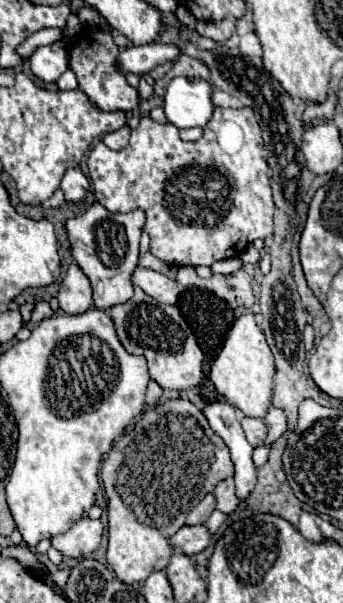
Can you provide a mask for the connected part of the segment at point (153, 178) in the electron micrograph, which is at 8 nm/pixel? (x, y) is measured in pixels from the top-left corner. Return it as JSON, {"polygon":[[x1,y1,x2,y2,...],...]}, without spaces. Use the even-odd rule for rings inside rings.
{"polygon":[[215,107,203,137,195,143,181,141,175,125,143,117,139,127,131,131,131,139,125,149,111,151,97,141,89,153,87,165,95,197,111,213,127,213,137,207,145,211,145,231,151,237,151,253,167,265,209,267,215,261,241,255,255,239,265,239,273,233,273,199,267,175,267,151,263,147,259,123,249,107]]}

